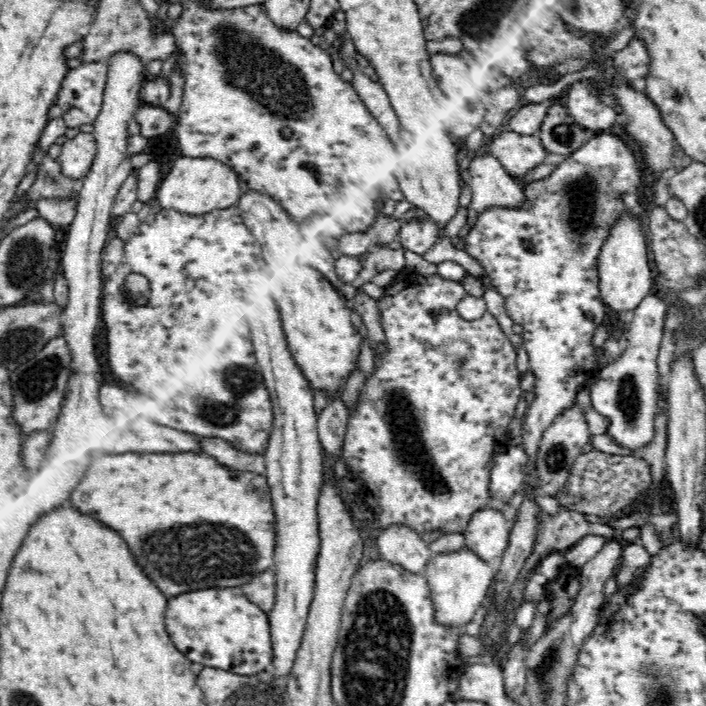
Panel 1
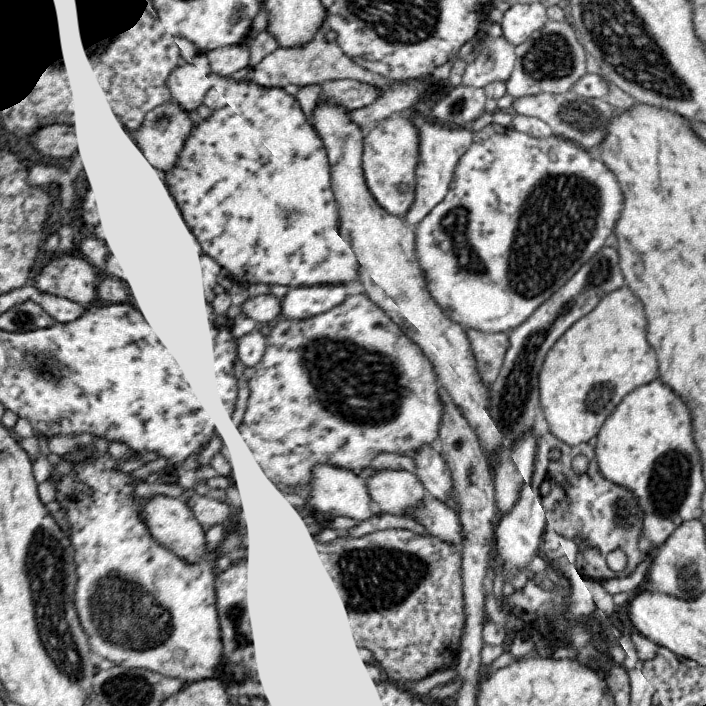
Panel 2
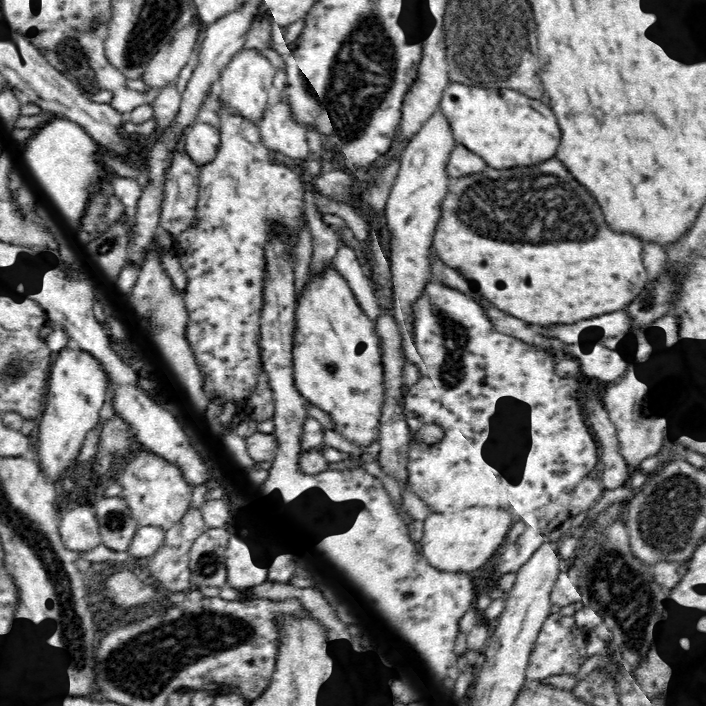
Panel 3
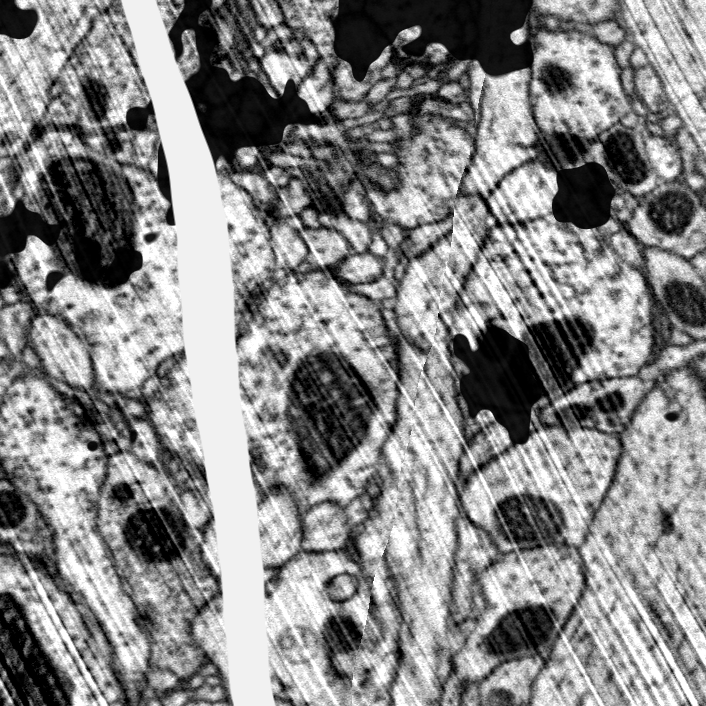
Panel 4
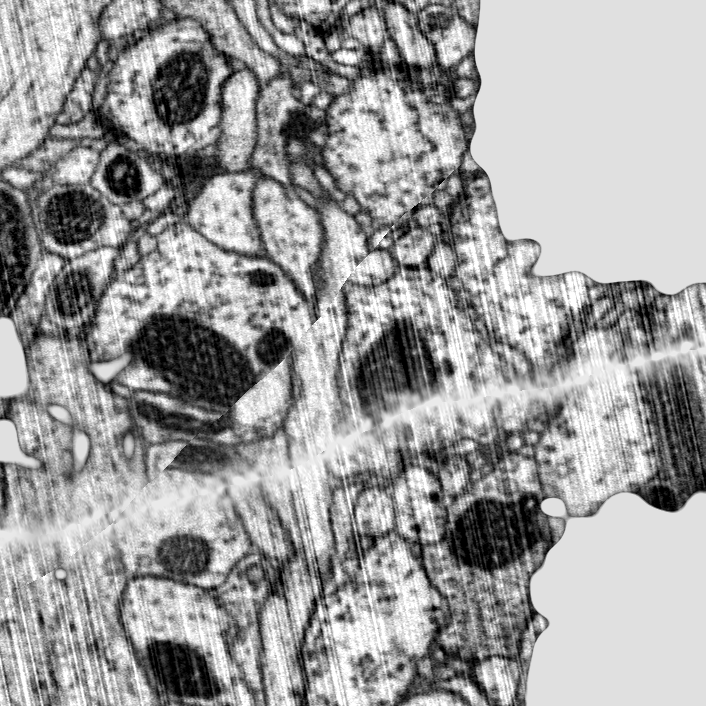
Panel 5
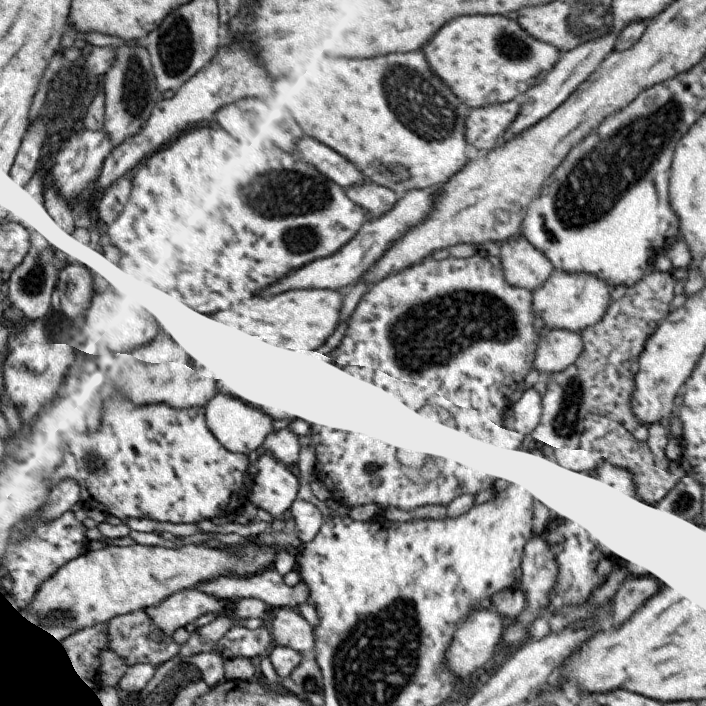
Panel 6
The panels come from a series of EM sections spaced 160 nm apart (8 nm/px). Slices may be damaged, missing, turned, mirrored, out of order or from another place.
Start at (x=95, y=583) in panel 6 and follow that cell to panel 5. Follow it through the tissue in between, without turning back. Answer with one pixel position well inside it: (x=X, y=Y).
(x=367, y=27)

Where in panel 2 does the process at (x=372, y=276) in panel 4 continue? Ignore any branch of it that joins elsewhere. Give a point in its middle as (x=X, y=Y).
(x=303, y=303)

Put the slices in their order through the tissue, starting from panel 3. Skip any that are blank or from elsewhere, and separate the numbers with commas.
3, 1, 6, 4, 5, 2

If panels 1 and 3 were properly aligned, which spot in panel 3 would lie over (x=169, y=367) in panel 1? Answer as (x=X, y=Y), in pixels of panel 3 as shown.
(x=546, y=385)

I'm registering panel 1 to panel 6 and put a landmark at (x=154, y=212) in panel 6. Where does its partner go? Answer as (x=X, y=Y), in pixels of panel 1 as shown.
(x=136, y=283)

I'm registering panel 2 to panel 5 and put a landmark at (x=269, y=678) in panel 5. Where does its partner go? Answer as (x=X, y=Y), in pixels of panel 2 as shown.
(x=595, y=551)

